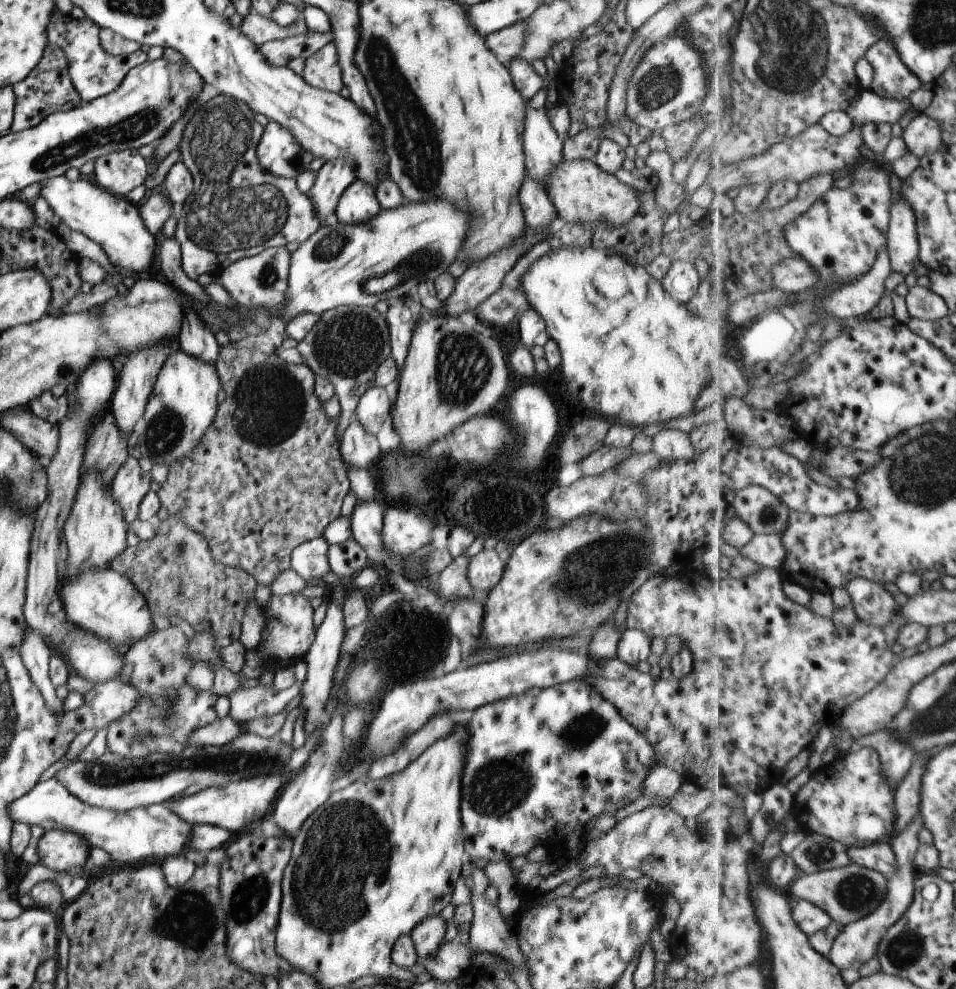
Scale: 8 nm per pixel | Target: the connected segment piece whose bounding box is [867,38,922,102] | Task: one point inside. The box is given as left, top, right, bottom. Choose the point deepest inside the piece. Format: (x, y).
(892, 79)

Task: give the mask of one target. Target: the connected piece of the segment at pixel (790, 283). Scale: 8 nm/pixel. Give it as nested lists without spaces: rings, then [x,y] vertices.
[[[790,257],[788,262],[778,266],[776,270],[776,284],[786,292],[804,292],[812,289],[816,282],[820,282],[819,275],[812,272],[810,264],[806,264],[802,258]]]

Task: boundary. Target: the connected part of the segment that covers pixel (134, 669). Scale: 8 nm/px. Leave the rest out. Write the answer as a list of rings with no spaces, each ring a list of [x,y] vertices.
[[[170,625],[166,630],[154,628],[125,654],[120,680],[133,685],[141,692],[141,698],[134,711],[109,724],[107,746],[113,754],[135,758],[146,757],[149,753],[179,754],[188,746],[185,741],[190,732],[218,719],[216,694],[212,690],[196,691],[188,685],[188,674],[194,666],[185,658],[188,644],[184,631]]]

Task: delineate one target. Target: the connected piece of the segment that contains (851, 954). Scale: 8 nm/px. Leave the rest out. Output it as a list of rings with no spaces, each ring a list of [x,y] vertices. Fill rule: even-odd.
[[[920,814],[918,819],[902,835],[898,835],[891,842],[896,854],[897,872],[888,877],[888,896],[871,916],[846,926],[846,929],[838,936],[829,959],[841,970],[855,969],[859,971],[864,964],[878,956],[880,944],[890,931],[890,928],[893,928],[912,907],[917,890],[915,883],[919,874],[915,865],[915,859],[921,846],[920,840],[918,840],[918,832],[922,828],[925,828],[925,823]]]

